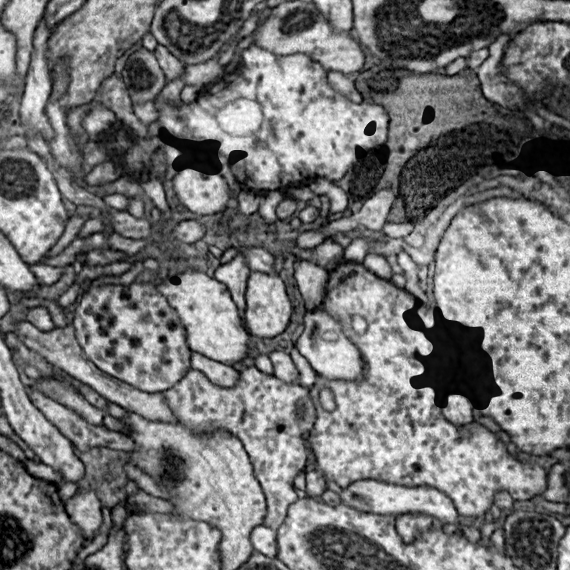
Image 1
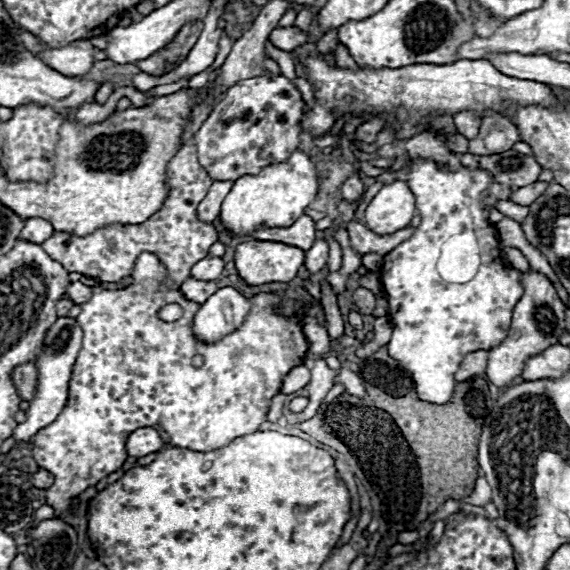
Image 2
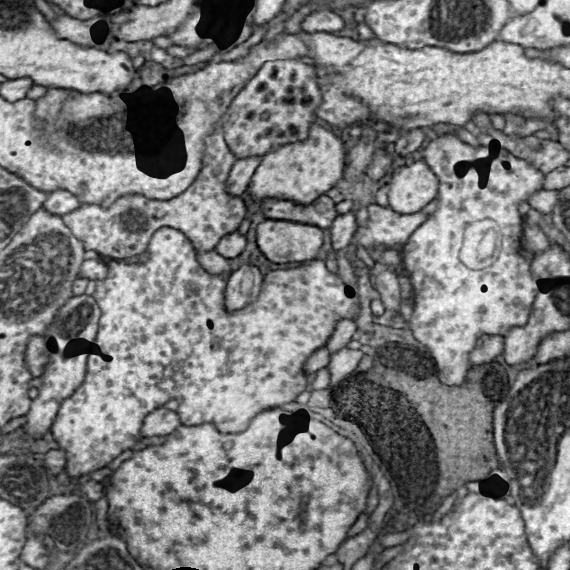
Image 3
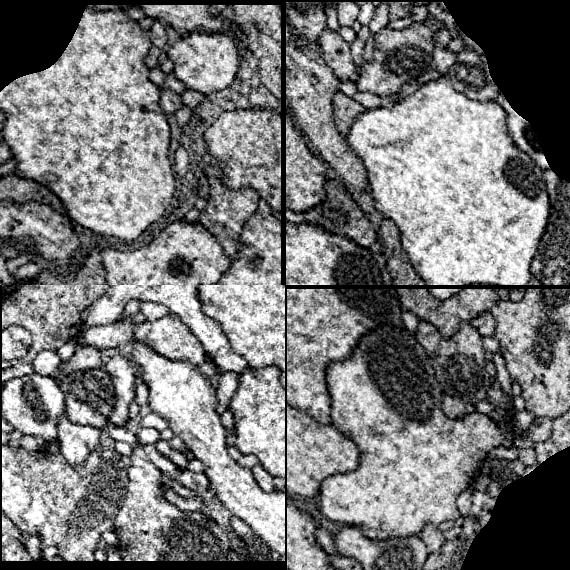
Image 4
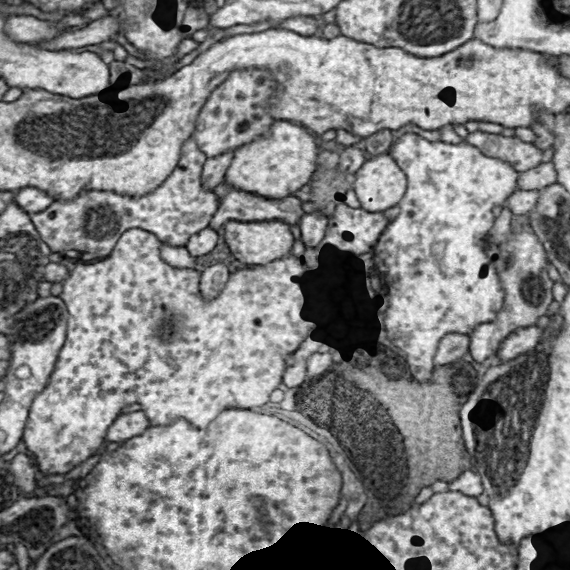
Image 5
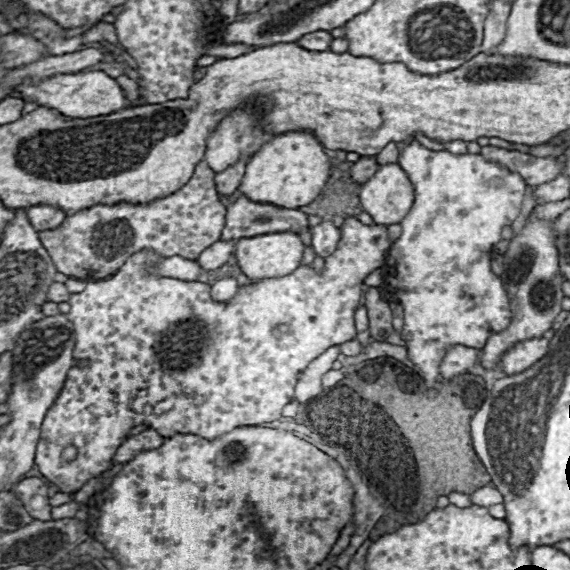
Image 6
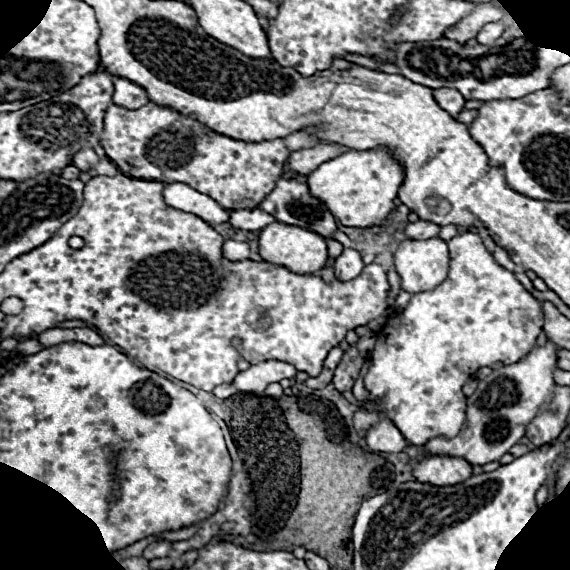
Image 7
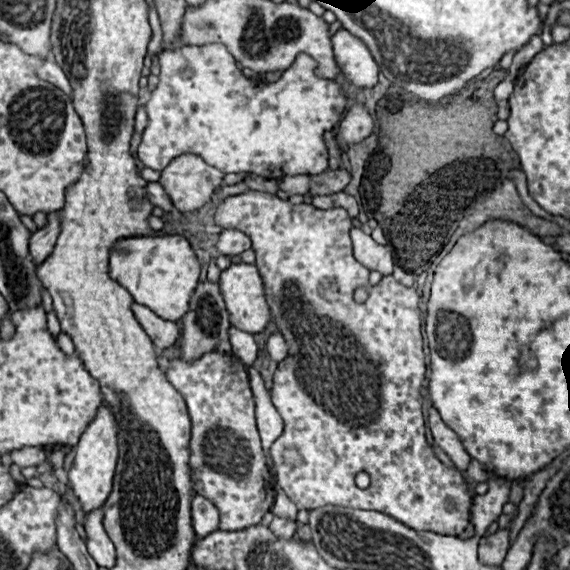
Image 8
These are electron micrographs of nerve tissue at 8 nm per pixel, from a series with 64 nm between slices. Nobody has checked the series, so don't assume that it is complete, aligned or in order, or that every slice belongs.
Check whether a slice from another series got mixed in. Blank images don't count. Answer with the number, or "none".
4

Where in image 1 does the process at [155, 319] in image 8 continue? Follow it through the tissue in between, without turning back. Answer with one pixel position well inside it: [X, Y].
[225, 375]

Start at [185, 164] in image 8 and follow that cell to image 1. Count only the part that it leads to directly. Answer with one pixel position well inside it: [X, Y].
[198, 185]

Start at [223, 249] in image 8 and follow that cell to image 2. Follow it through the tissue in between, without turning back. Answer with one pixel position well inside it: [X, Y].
[317, 259]

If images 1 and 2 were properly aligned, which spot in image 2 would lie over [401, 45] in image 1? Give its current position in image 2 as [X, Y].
[510, 428]

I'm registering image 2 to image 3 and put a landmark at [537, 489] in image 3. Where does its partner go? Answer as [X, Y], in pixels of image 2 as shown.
[520, 503]

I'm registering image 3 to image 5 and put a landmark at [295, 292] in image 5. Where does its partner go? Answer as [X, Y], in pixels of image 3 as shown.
[326, 290]

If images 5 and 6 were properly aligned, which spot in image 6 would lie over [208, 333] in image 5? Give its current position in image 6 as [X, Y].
[219, 350]

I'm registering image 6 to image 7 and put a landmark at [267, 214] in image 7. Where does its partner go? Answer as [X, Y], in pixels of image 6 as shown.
[231, 236]

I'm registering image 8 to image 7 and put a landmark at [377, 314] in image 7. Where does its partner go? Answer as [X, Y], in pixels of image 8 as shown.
[260, 192]

